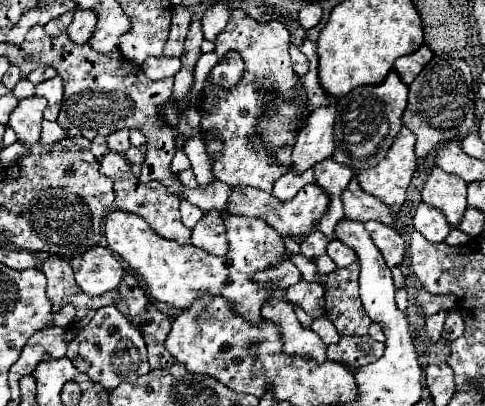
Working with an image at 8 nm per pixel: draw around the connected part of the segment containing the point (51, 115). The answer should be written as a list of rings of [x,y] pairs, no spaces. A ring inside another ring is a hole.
[[[54,77],[54,79],[48,79],[48,81],[40,83],[36,87],[36,95],[44,97],[48,101],[48,107],[44,111],[44,119],[46,121],[56,121],[60,105],[62,105],[62,95],[64,95],[62,77]]]

